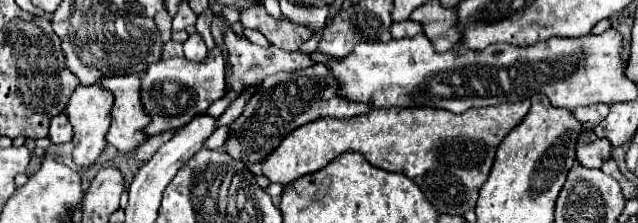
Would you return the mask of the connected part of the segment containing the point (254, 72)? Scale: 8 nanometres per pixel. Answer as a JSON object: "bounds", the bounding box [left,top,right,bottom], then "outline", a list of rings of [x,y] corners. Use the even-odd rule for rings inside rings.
{"bounds":[225,25,315,91],"outline":[[[231,25],[227,27],[225,31],[225,43],[227,43],[227,49],[229,49],[229,65],[233,67],[233,73],[231,77],[227,79],[227,85],[233,89],[233,91],[241,91],[241,83],[261,83],[265,77],[273,75],[273,73],[279,73],[279,71],[297,71],[297,69],[307,69],[309,65],[313,65],[315,61],[311,59],[309,53],[301,53],[301,51],[283,51],[283,49],[277,49],[277,47],[257,47],[253,45],[249,39],[239,39]]]}

